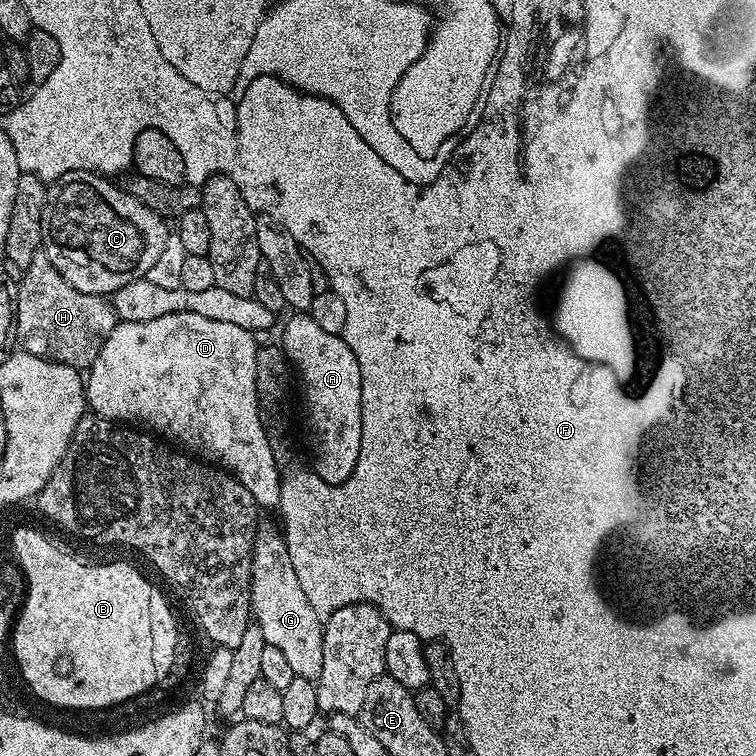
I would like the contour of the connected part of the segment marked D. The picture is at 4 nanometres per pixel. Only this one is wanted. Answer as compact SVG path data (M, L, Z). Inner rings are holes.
M179 312L150 322L117 323L102 350L98 350L98 358L94 358L92 367L87 369L87 407L104 420L151 429L157 437L229 472L250 490L257 505L275 509L280 502L282 468L274 462L266 430L260 421L256 393L257 347L257 337L242 330L242 326L214 322L214 318L202 318L202 314Z

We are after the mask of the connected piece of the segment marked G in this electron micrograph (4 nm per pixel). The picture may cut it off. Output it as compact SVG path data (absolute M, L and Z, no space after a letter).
M261 527L252 544L252 602L250 605L254 623L262 630L264 643L278 646L290 662L296 676L315 681L322 670L322 642L324 626L322 617L310 606L306 593L294 574L294 562L290 562L288 547L283 535L272 528Z

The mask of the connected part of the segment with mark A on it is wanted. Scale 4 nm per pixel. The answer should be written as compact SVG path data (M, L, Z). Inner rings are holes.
M292 314L284 324L284 353L292 365L298 384L304 387L308 420L316 435L314 471L328 484L350 478L362 446L362 374L356 350L344 340L322 330L310 314Z

